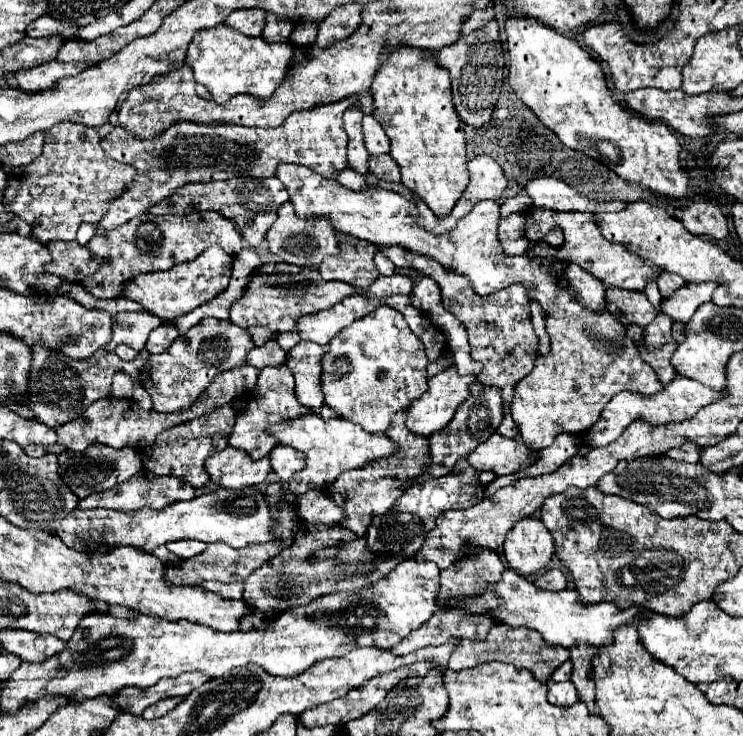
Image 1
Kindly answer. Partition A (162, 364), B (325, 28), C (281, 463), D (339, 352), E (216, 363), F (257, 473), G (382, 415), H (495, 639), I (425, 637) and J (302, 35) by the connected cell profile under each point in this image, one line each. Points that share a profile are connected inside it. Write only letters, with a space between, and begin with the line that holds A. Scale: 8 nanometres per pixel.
A E
B
C
D G
F
H
I
J

